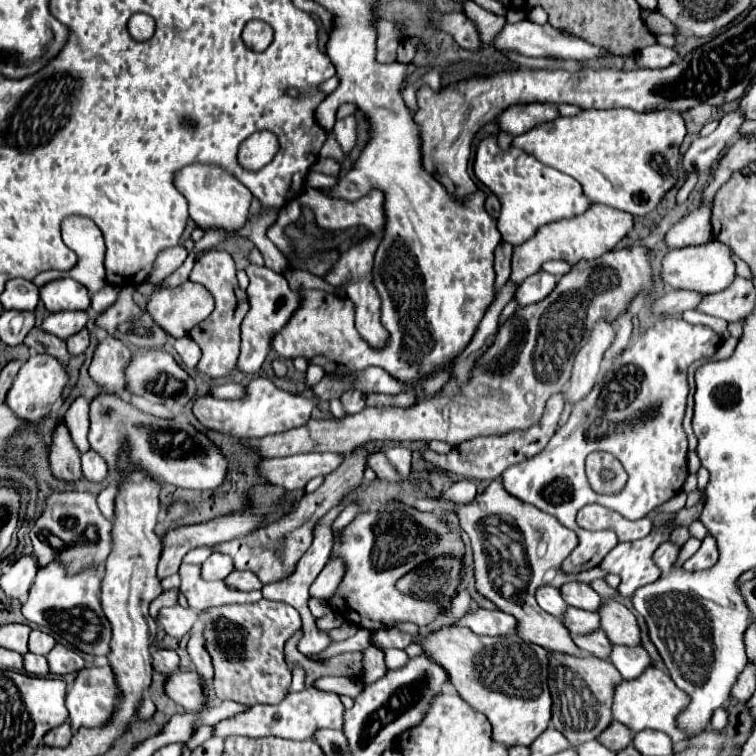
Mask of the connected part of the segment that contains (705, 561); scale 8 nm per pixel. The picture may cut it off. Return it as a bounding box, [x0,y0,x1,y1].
[684,536,718,572]

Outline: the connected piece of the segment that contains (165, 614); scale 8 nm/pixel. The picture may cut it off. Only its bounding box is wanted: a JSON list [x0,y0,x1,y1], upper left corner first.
[158,608,198,638]

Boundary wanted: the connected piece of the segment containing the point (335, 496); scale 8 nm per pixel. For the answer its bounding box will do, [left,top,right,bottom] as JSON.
[214,448,372,584]

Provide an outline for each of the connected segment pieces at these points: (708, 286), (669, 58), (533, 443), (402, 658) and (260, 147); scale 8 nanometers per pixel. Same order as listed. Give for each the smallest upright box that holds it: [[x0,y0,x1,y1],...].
[[662,240,734,294],[636,44,680,68],[422,392,564,480],[386,650,408,670],[238,130,280,170]]

